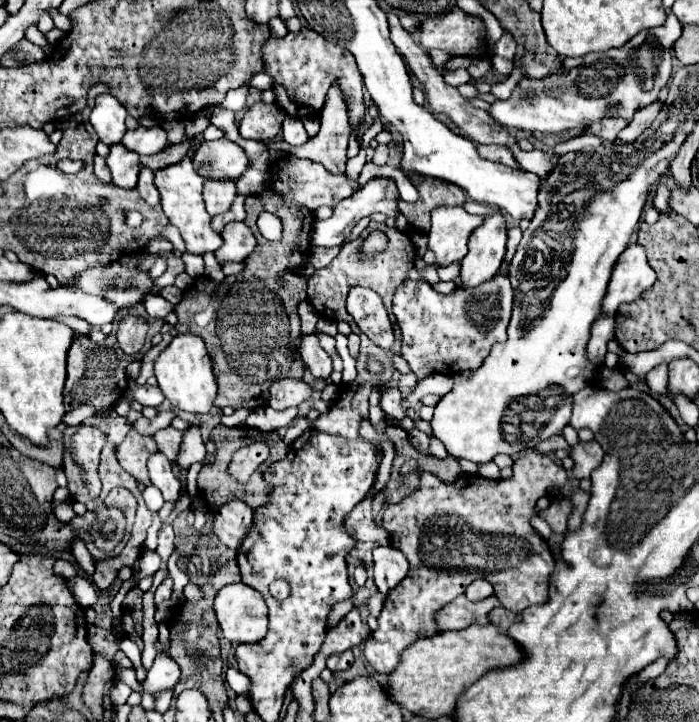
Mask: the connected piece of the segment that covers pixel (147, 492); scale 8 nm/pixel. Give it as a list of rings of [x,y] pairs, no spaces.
[[[147,485],[143,489],[143,497],[145,497],[145,503],[147,503],[149,511],[153,511],[153,513],[157,513],[161,509],[161,505],[165,503],[163,495],[159,495],[159,489],[155,489],[155,485]]]

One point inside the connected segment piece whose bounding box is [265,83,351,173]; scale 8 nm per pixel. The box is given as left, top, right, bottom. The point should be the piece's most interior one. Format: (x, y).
(328, 147)

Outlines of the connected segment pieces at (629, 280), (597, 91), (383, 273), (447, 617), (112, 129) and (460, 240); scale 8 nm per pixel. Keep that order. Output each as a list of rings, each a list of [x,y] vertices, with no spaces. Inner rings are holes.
[[[631,241],[627,249],[617,259],[617,265],[611,275],[607,295],[603,299],[603,313],[617,313],[621,303],[635,301],[643,289],[649,289],[655,283],[655,271],[647,263],[645,249]]]
[[[673,13],[661,27],[639,33],[635,39],[619,49],[607,53],[589,53],[579,67],[571,71],[551,73],[543,79],[523,77],[513,89],[507,101],[495,101],[489,109],[491,117],[505,127],[515,127],[529,133],[565,133],[597,123],[605,117],[605,111],[613,111],[615,117],[631,121],[635,111],[651,105],[659,89],[667,85],[671,77],[671,53],[669,49],[681,35],[681,23]]]
[[[371,223],[367,227],[367,233],[373,231],[373,229],[381,229],[387,233],[389,237],[389,245],[383,253],[379,253],[373,261],[361,261],[359,259],[359,239],[355,241],[349,241],[341,247],[339,255],[323,269],[315,271],[311,277],[309,277],[309,287],[307,287],[307,299],[309,303],[315,307],[315,311],[325,317],[325,319],[333,319],[333,321],[347,321],[353,331],[355,331],[355,325],[353,325],[353,319],[347,315],[347,309],[345,309],[345,297],[347,297],[347,291],[355,285],[359,287],[369,287],[373,289],[375,293],[379,293],[383,297],[383,301],[387,303],[387,297],[393,297],[395,289],[407,279],[409,275],[409,269],[415,267],[415,257],[417,257],[417,249],[411,241],[411,237],[399,229],[391,229],[387,227],[385,223]]]
[[[459,595],[453,599],[453,603],[445,605],[437,615],[439,631],[443,629],[463,629],[469,625],[487,625],[489,623],[489,611],[497,605],[495,595],[471,603],[465,595]]]
[[[105,93],[97,97],[97,103],[91,111],[91,125],[105,145],[113,145],[125,135],[125,117],[127,109],[113,95]]]
[[[439,205],[431,213],[431,231],[427,233],[429,249],[437,255],[437,265],[461,261],[467,255],[469,235],[481,223],[483,217],[467,213],[463,205]]]

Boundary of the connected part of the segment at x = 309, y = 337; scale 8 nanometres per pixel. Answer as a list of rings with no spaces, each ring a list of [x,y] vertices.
[[[301,333],[301,345],[299,345],[299,353],[303,363],[307,365],[307,369],[319,377],[319,379],[327,379],[331,375],[331,357],[323,351],[323,347],[319,345],[319,337],[317,333]]]

